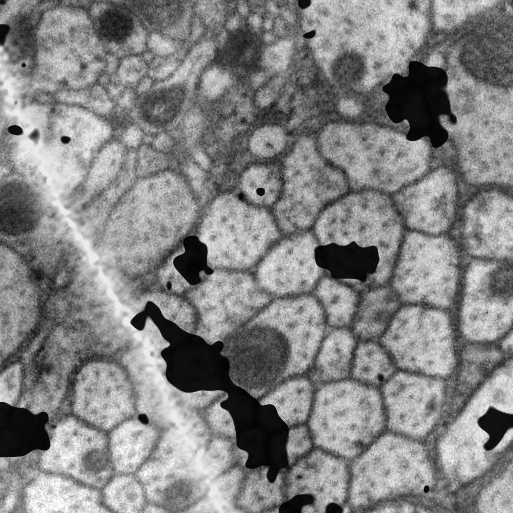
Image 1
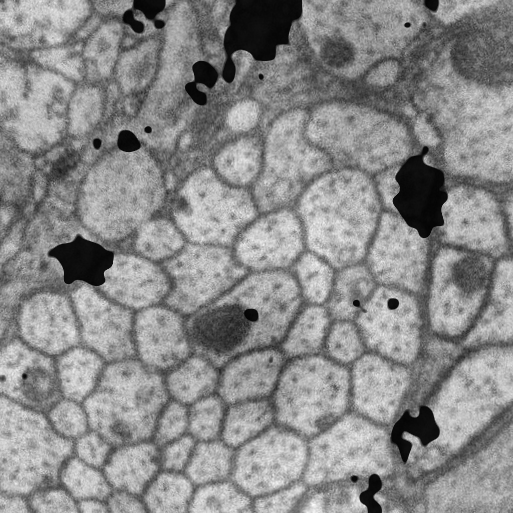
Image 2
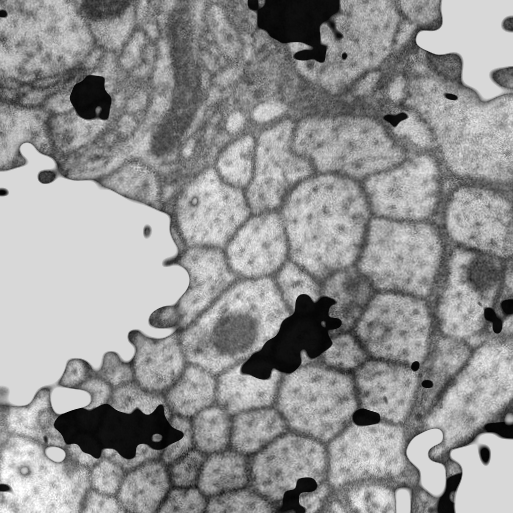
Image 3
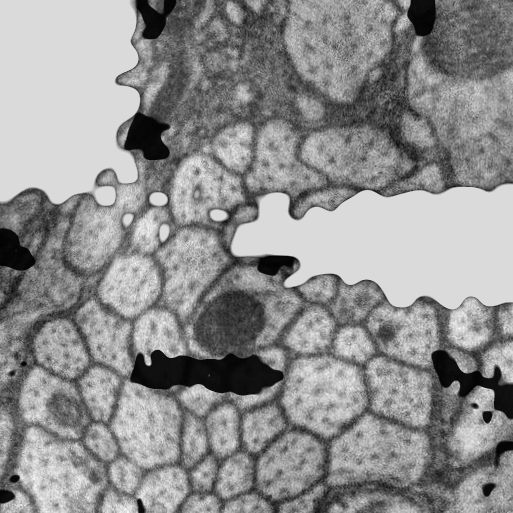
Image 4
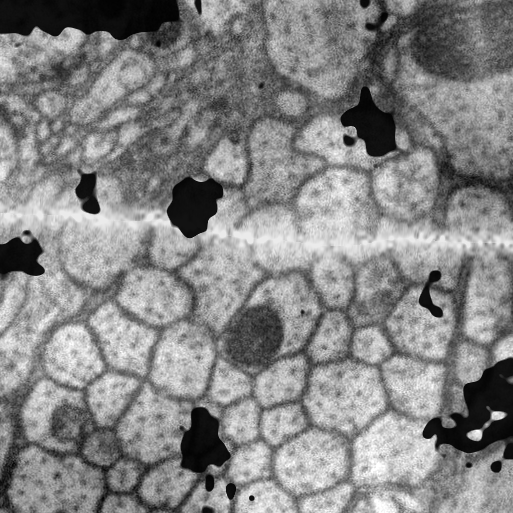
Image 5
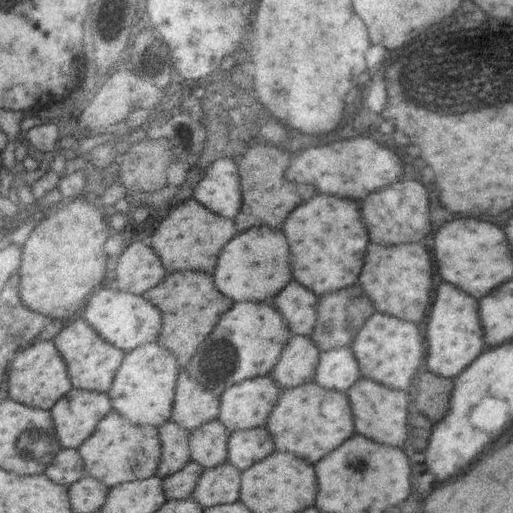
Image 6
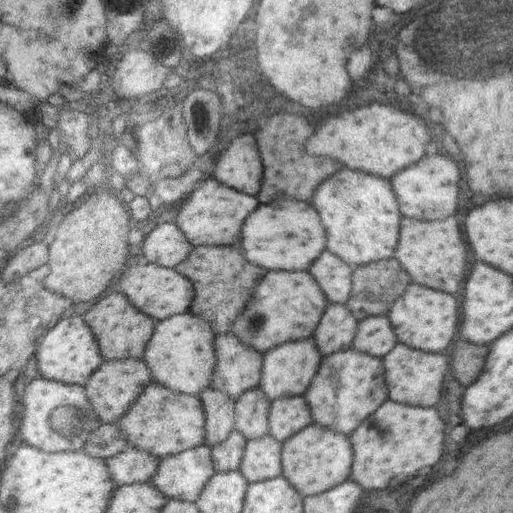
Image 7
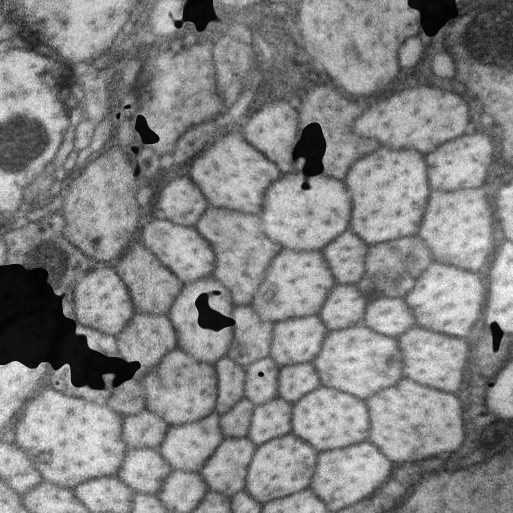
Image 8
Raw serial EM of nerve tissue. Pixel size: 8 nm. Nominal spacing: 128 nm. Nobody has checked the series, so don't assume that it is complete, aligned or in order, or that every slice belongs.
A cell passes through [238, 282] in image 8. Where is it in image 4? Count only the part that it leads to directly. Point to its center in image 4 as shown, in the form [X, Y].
[192, 259]

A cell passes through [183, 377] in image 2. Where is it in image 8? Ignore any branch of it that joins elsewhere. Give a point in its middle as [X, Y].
[252, 335]

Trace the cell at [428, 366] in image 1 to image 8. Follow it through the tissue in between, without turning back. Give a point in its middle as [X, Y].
[449, 299]

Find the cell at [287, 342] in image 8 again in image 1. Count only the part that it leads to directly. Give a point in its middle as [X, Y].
[290, 405]

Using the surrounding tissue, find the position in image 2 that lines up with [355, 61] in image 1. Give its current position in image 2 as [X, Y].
[348, 42]

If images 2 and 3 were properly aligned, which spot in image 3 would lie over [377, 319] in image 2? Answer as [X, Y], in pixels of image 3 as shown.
[371, 330]

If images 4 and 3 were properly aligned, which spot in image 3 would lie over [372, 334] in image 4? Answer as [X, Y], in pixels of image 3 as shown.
[368, 338]

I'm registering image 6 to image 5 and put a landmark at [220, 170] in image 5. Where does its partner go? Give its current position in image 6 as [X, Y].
[207, 198]

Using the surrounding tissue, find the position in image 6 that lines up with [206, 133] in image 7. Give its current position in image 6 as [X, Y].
[187, 154]

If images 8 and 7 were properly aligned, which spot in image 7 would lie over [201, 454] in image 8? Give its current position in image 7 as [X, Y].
[200, 480]

